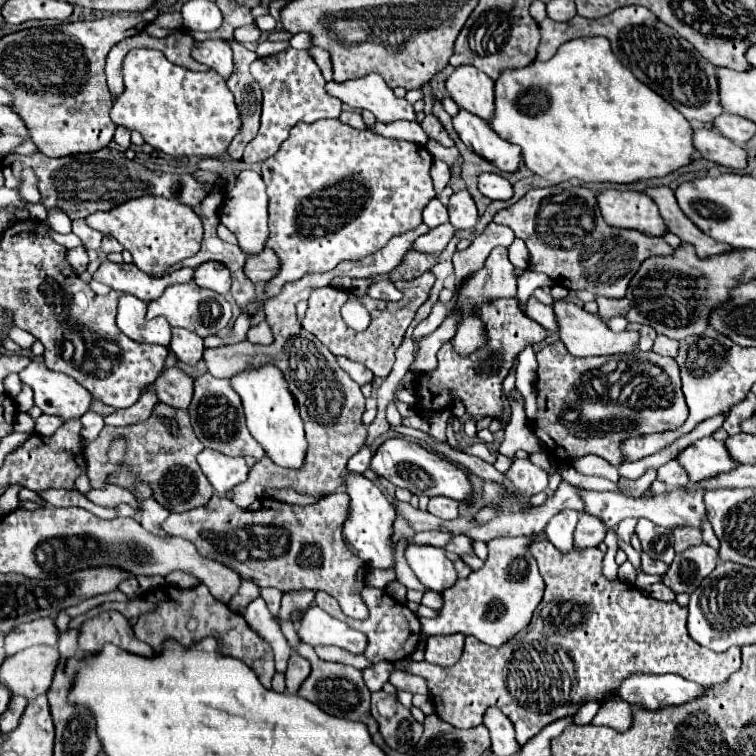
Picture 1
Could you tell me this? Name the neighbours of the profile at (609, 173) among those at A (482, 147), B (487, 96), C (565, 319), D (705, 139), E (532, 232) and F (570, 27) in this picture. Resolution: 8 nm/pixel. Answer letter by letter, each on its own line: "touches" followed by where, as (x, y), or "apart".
A: touches (507, 140)
B: touches (494, 102)
C: apart
D: touches (693, 141)
E: touches (571, 180)
F: touches (625, 67)

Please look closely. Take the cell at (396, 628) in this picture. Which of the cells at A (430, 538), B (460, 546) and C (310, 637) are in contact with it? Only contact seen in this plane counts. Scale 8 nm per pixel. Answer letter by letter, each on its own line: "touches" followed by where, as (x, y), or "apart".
A: apart
B: apart
C: touches (345, 623)

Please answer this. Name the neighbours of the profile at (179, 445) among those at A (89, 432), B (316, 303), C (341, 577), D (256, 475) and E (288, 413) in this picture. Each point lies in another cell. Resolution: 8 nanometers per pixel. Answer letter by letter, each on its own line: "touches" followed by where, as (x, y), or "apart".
A: touches (95, 438)
B: apart
C: touches (192, 507)
D: apart
E: apart

